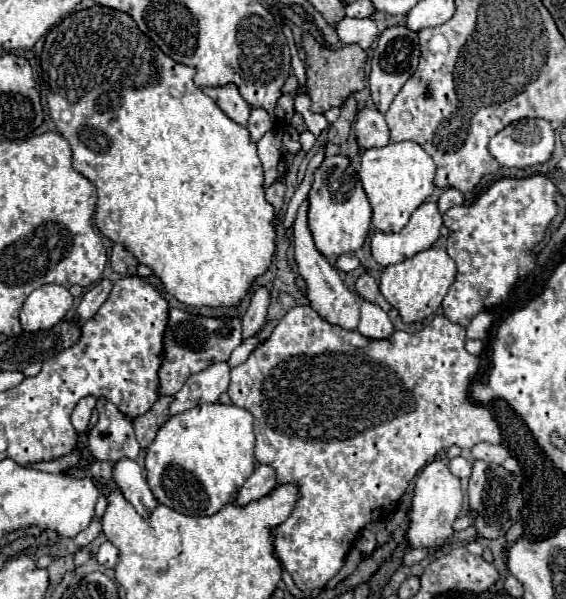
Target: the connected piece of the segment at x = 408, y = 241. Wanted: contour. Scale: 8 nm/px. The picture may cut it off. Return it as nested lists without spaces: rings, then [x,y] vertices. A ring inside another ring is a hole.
[[[422,203],[410,217],[408,225],[398,233],[380,233],[370,235],[370,249],[374,259],[380,265],[392,265],[414,257],[416,253],[430,249],[440,237],[442,215],[436,203]]]

